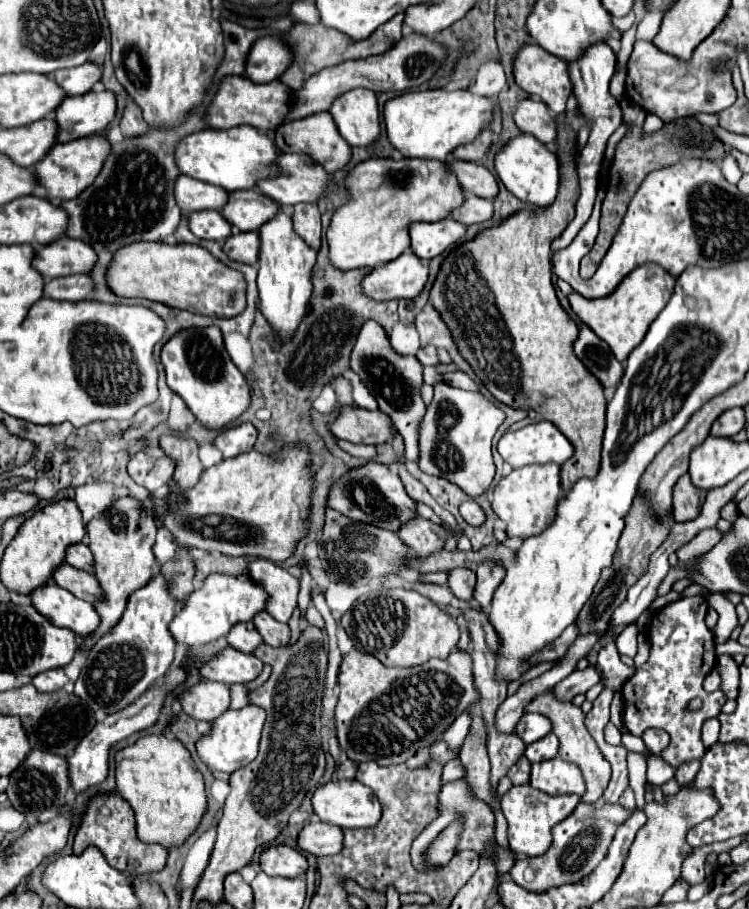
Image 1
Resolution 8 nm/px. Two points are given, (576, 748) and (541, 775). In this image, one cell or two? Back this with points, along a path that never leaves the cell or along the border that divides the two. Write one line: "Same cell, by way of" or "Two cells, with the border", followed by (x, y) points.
Two cells, with the border (558, 756), (564, 759), (564, 761), (575, 763), (580, 768), (586, 784), (586, 792), (581, 798)

